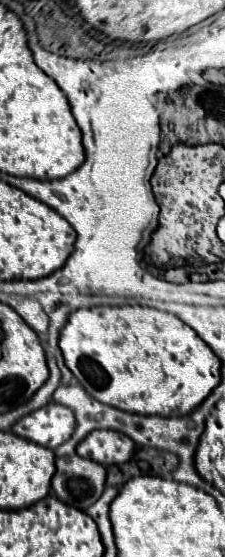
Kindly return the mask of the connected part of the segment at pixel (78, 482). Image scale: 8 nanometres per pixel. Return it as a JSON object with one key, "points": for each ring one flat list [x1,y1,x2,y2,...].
{"points":[[80,455,56,459,56,475,52,479,52,491,70,507,88,509,100,499,106,483,104,465,84,459]]}

